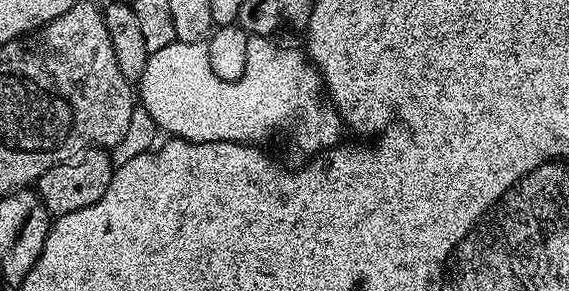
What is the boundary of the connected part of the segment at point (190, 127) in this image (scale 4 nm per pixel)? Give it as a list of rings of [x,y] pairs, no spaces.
[[[249,36],[244,73],[237,81],[222,79],[216,74],[214,67],[210,67],[210,55],[204,41],[176,40],[170,43],[170,47],[162,47],[162,51],[149,53],[146,71],[142,71],[138,82],[138,101],[142,107],[137,107],[134,115],[130,115],[130,127],[127,128],[122,143],[110,150],[113,166],[130,163],[130,159],[149,152],[157,144],[156,125],[181,141],[245,143],[264,143],[260,141],[284,128],[288,129],[289,135],[292,136],[297,151],[308,153],[304,155],[316,155],[341,144],[340,115],[335,105],[329,103],[322,92],[320,74],[309,64],[301,50],[300,54],[296,49],[283,49],[274,42],[272,37]]]

